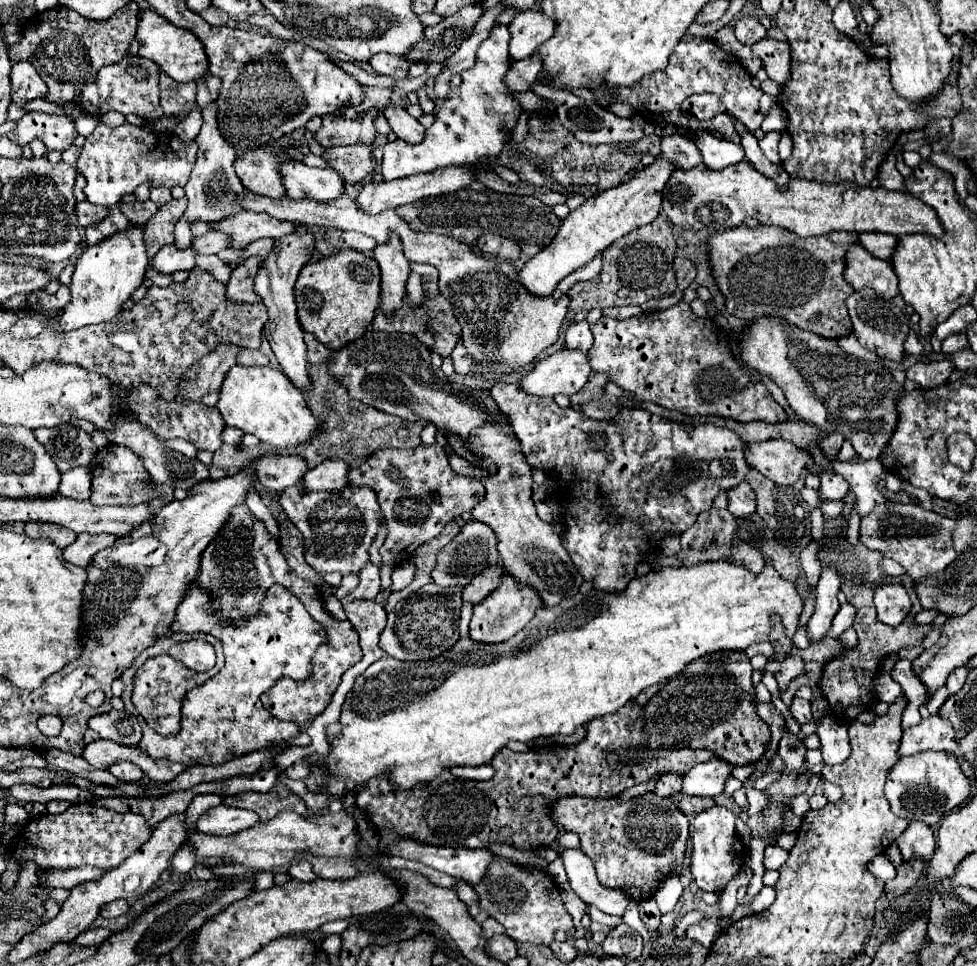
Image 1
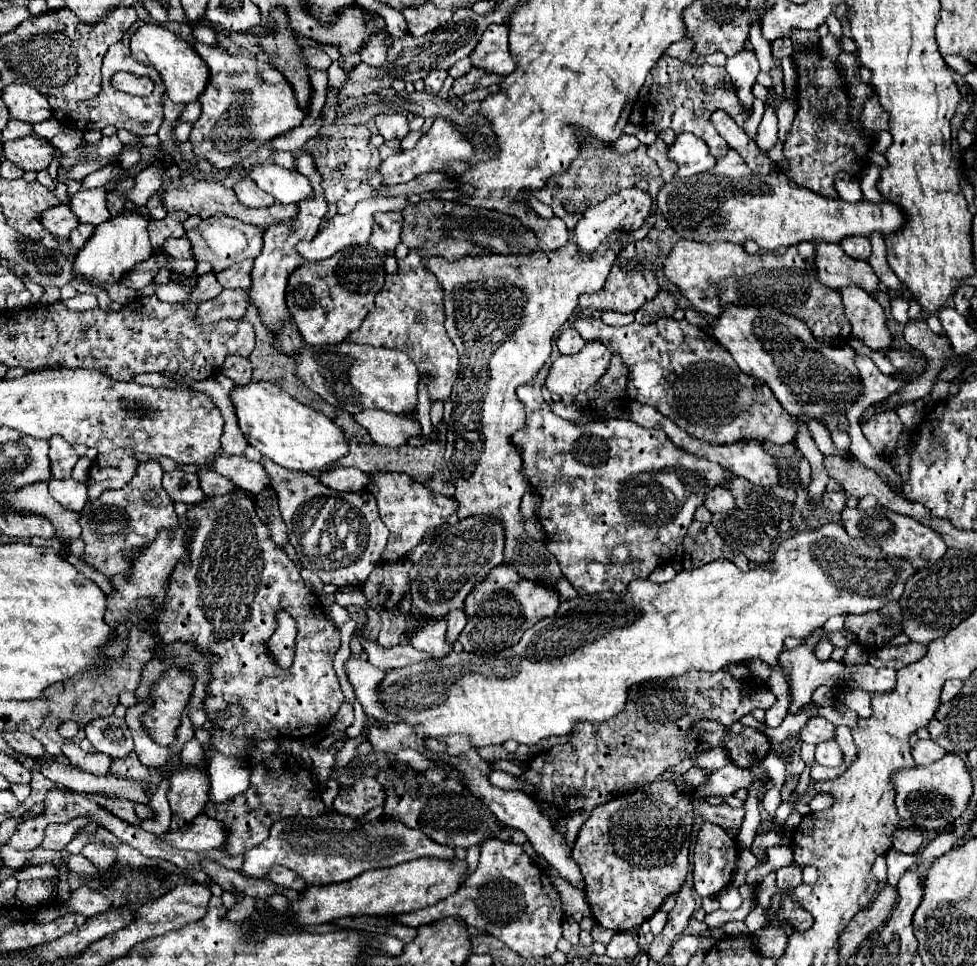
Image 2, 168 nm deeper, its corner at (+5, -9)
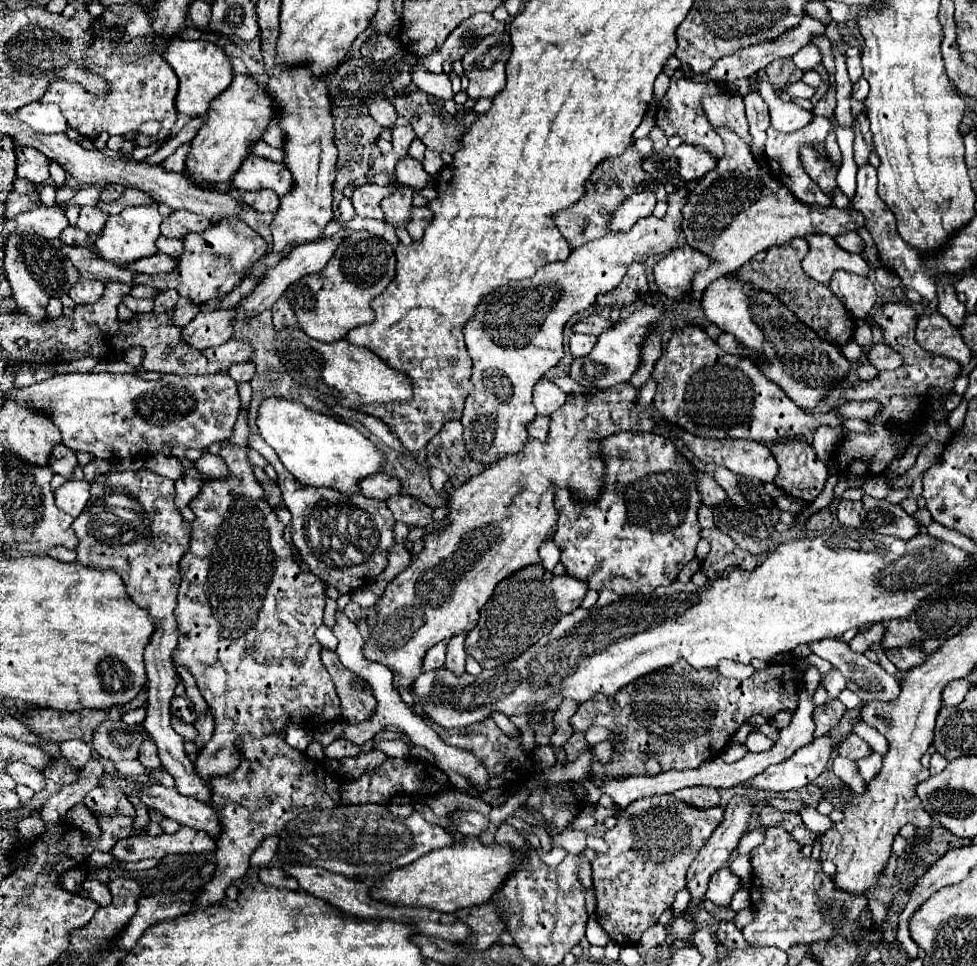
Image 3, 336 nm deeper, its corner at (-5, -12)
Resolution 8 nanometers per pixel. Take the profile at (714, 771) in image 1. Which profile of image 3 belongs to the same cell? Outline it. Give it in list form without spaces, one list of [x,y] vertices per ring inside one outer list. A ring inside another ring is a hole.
[[[831,737],[813,739],[793,757],[789,757],[789,761],[771,765],[757,777],[749,779],[747,787],[765,793],[783,793],[809,785],[815,777],[819,777],[825,771],[833,751],[833,743],[835,741]]]

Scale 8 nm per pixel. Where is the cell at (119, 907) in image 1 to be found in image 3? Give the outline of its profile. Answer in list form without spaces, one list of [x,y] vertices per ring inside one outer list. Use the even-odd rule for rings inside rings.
[[[85,879],[83,883],[83,889],[87,891],[87,895],[99,905],[99,907],[105,907],[109,905],[111,901],[111,893],[109,893],[109,887],[97,879]]]

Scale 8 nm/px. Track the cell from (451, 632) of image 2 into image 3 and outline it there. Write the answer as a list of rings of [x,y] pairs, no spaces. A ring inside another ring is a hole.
[[[459,633],[457,637],[451,637],[449,645],[447,645],[447,661],[445,667],[457,675],[461,675],[465,671],[465,633]]]

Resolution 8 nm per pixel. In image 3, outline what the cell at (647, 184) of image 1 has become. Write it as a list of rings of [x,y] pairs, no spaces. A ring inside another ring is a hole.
[[[641,191],[641,193],[633,193],[631,197],[627,197],[619,207],[617,213],[613,213],[607,229],[609,233],[625,233],[631,229],[631,225],[643,217],[649,217],[653,213],[657,199],[653,191]]]

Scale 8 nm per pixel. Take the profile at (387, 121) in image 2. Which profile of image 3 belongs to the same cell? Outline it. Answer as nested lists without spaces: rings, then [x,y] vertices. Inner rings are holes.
[[[375,97],[375,99],[369,103],[369,113],[371,113],[371,117],[373,117],[379,125],[389,127],[389,129],[395,127],[397,111],[395,111],[395,107],[393,107],[391,103],[383,101],[381,97]]]

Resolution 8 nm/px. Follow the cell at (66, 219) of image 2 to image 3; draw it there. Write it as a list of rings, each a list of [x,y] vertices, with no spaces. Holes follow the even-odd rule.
[[[43,205],[41,209],[33,209],[25,215],[19,215],[17,219],[7,221],[3,231],[5,231],[5,235],[33,233],[33,235],[41,235],[45,239],[57,239],[67,225],[69,225],[69,219],[63,209]],[[51,211],[53,211],[53,217],[51,217]]]

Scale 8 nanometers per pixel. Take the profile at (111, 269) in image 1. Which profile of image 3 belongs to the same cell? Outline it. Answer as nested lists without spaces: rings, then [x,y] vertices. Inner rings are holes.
[[[149,205],[149,207],[127,207],[123,209],[119,215],[113,215],[107,219],[107,225],[103,227],[103,233],[99,235],[99,239],[95,241],[95,249],[97,255],[113,265],[125,267],[133,261],[139,261],[141,257],[151,257],[153,253],[157,253],[157,237],[161,237],[159,233],[159,225],[161,225],[163,217],[157,211],[157,205]]]

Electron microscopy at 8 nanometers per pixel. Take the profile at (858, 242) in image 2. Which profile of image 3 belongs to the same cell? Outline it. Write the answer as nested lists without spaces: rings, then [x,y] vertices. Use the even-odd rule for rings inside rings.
[[[845,233],[845,235],[839,235],[839,237],[835,237],[835,241],[837,241],[837,245],[839,247],[843,247],[845,251],[849,251],[849,253],[863,253],[863,249],[865,249],[865,245],[863,245],[863,239],[859,237],[859,233]]]

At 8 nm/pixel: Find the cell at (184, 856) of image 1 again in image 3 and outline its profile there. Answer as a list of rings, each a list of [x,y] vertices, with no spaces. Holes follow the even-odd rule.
[[[277,835],[267,837],[267,839],[263,841],[263,845],[255,849],[255,853],[253,853],[253,857],[251,857],[251,865],[253,865],[253,867],[267,867],[267,865],[275,859],[277,843],[279,843],[277,839],[279,839]]]

